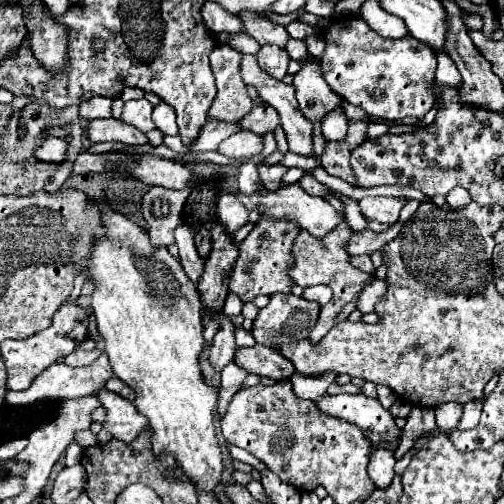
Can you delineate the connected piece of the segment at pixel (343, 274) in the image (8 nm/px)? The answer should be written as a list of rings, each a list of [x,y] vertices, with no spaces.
[[[344,220],[336,230],[332,230],[332,232],[330,232],[328,236],[324,236],[324,238],[312,238],[308,232],[302,230],[302,232],[296,236],[296,242],[294,242],[294,246],[292,246],[292,266],[290,266],[290,270],[288,270],[288,276],[290,276],[298,286],[302,286],[302,288],[306,288],[308,282],[312,282],[312,284],[326,284],[326,286],[330,286],[332,292],[334,292],[332,300],[330,300],[326,306],[322,306],[318,324],[316,324],[316,326],[312,328],[312,332],[310,332],[312,342],[318,342],[320,338],[324,338],[324,336],[328,334],[328,330],[334,326],[334,322],[336,322],[338,314],[342,312],[342,308],[344,308],[348,302],[352,302],[352,300],[368,286],[368,282],[372,280],[370,274],[366,274],[366,272],[362,272],[362,270],[358,270],[356,266],[350,264],[350,254],[348,254],[348,250],[346,250],[350,238],[352,238],[352,228],[350,228],[348,222]]]

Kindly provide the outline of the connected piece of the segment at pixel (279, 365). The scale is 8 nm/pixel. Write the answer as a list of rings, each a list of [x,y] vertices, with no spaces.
[[[256,344],[252,348],[238,350],[234,360],[246,372],[258,374],[258,376],[268,376],[276,382],[288,380],[296,372],[292,362],[288,362],[288,358],[284,358],[278,350],[266,348],[266,346],[260,346],[260,344]]]

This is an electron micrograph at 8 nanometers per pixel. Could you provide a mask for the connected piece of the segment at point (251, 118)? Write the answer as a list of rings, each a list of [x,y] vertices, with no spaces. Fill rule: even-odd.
[[[268,104],[254,106],[254,110],[240,120],[242,130],[252,130],[256,134],[274,132],[280,126],[280,114],[276,114],[276,108]]]

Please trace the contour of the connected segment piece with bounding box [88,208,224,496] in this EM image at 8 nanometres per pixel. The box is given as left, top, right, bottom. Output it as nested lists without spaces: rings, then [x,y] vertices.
[[[102,208],[102,218],[106,226],[106,238],[96,240],[88,274],[96,280],[92,308],[114,376],[134,388],[134,404],[152,426],[152,448],[156,458],[172,454],[196,490],[214,496],[224,474],[224,454],[214,426],[214,422],[220,420],[220,386],[208,384],[200,368],[200,354],[206,342],[202,336],[202,310],[196,284],[184,274],[180,262],[166,248],[154,248],[148,234],[126,216],[110,208]]]

